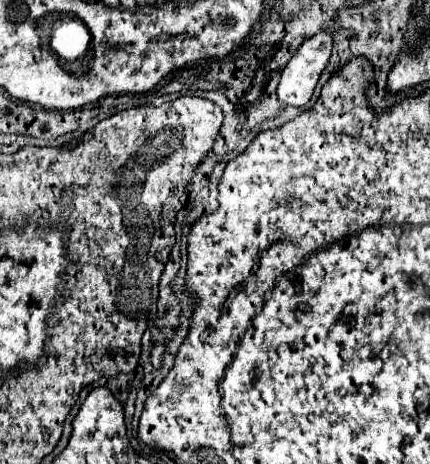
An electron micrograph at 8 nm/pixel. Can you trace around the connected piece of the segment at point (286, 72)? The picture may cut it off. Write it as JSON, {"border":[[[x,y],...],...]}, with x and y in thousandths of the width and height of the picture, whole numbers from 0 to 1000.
{"border":[[[742,67],[737,75],[709,84],[695,110],[677,123],[653,157],[644,188],[649,218],[681,231],[705,231],[719,222],[728,192],[765,136],[774,106],[770,67]]]}

